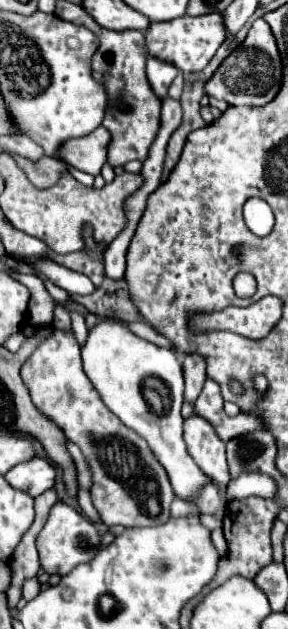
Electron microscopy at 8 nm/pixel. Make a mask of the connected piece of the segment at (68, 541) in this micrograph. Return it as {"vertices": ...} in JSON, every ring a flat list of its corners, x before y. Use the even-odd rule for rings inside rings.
{"vertices":[[57,502,53,506,53,512,49,514,45,528,37,536,39,560,41,560,43,570,49,574,61,574,61,576,69,574,75,566,91,562,97,554,97,548,99,548,99,534,97,534,95,524,83,518,75,508,63,502]]}

